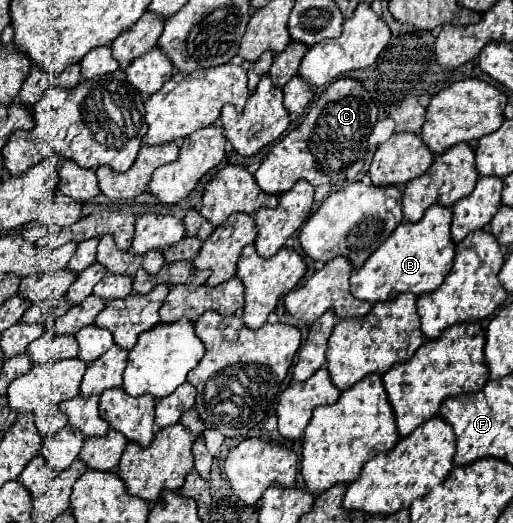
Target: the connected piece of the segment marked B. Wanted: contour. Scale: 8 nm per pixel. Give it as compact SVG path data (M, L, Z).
M432 205L420 223L400 223L394 233L368 257L368 261L352 273L350 279L350 293L360 299L360 301L370 301L370 303L382 303L390 301L400 293L412 293L416 297L424 293L432 293L448 275L452 269L452 259L454 259L454 243L450 239L450 221L452 221L452 211L442 205Z

